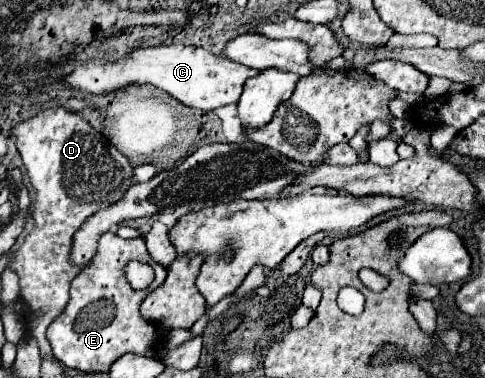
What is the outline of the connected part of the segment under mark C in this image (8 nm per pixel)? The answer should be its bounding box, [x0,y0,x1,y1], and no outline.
[65,46,259,110]

